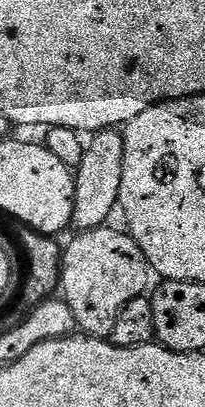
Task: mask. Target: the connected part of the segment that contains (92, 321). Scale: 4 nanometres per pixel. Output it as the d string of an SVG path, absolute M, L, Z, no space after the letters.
M113 225L96 227L90 231L74 234L74 239L64 244L61 257L61 286L60 294L65 303L71 305L71 313L75 313L78 328L90 337L109 337L115 329L115 321L127 305L127 301L135 301L135 297L145 295L151 268L149 262L143 257L143 249L124 230L116 231Z

